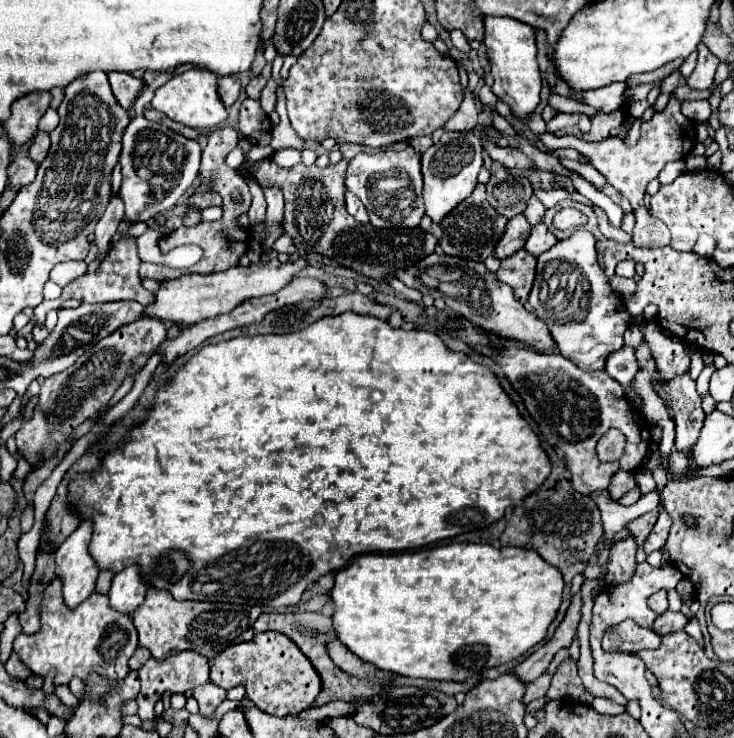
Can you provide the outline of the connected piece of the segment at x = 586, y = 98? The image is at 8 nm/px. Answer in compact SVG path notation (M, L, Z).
M624 82L602 86L598 90L590 90L590 92L578 92L576 88L570 88L570 92L578 100L582 100L584 104L590 104L592 108L602 108L604 112L612 112L612 110L616 110L616 108L622 106L622 102L624 102L624 90L626 90Z

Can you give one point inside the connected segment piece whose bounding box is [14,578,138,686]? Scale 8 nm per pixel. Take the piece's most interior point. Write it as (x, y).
(91, 638)

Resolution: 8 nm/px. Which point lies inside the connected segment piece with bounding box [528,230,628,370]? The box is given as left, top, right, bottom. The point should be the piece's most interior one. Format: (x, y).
(586, 336)

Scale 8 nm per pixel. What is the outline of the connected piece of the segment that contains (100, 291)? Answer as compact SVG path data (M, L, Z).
M130 236L130 238L120 238L112 250L108 252L106 260L92 272L92 274L84 274L80 278L76 278L74 282L70 282L62 296L58 300L44 300L40 306L34 308L34 316L32 316L32 322L34 326L40 326L44 324L46 320L46 314L50 310L60 310L62 308L62 302L70 300L70 298L76 298L80 302L116 302L116 300L136 300L140 302L142 306L148 306L148 304L154 304L154 294L148 292L144 286L142 286L142 278L138 274L138 268L140 268L140 256L138 256L138 246L136 246L136 236Z

